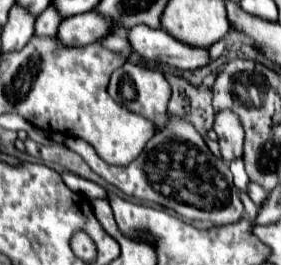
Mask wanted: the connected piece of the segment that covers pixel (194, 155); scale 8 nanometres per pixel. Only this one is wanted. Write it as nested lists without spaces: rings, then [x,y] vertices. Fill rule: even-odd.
[[[169,115],[165,125],[149,139],[141,155],[125,167],[107,165],[95,153],[95,149],[81,139],[67,137],[63,139],[63,145],[81,155],[97,175],[101,175],[109,185],[121,189],[125,195],[157,203],[165,209],[175,211],[185,219],[199,219],[211,221],[215,225],[227,225],[239,221],[243,215],[243,203],[239,199],[237,187],[233,185],[229,165],[209,151],[203,137],[183,117]]]

